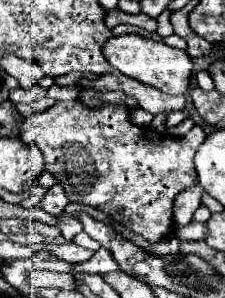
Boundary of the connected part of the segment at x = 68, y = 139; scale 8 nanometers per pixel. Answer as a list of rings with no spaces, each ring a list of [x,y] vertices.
[[[60,100],[46,112],[26,118],[20,138],[26,144],[40,146],[46,162],[46,170],[62,184],[70,202],[86,204],[104,210],[112,218],[120,220],[126,228],[144,236],[156,244],[174,232],[174,198],[184,188],[196,184],[194,154],[206,138],[202,126],[194,126],[186,136],[174,138],[170,134],[158,134],[152,128],[136,126],[130,120],[130,110],[118,104],[104,104],[102,108],[88,108],[80,100]]]

